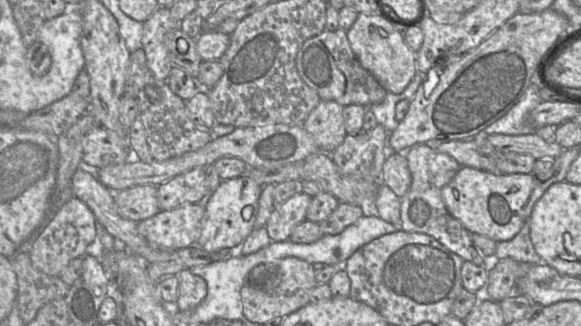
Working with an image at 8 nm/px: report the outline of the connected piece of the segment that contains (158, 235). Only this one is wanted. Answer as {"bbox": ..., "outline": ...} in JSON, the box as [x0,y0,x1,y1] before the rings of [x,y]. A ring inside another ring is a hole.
{"bbox":[138,203,205,250],"outline":[[[191,203],[160,211],[138,222],[138,232],[150,243],[169,250],[196,245],[205,216],[204,203]]]}

